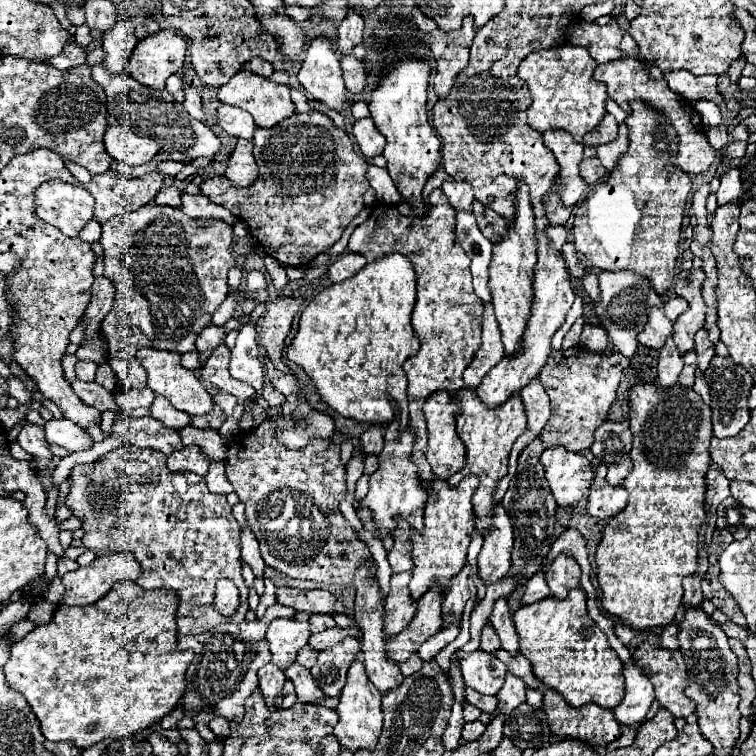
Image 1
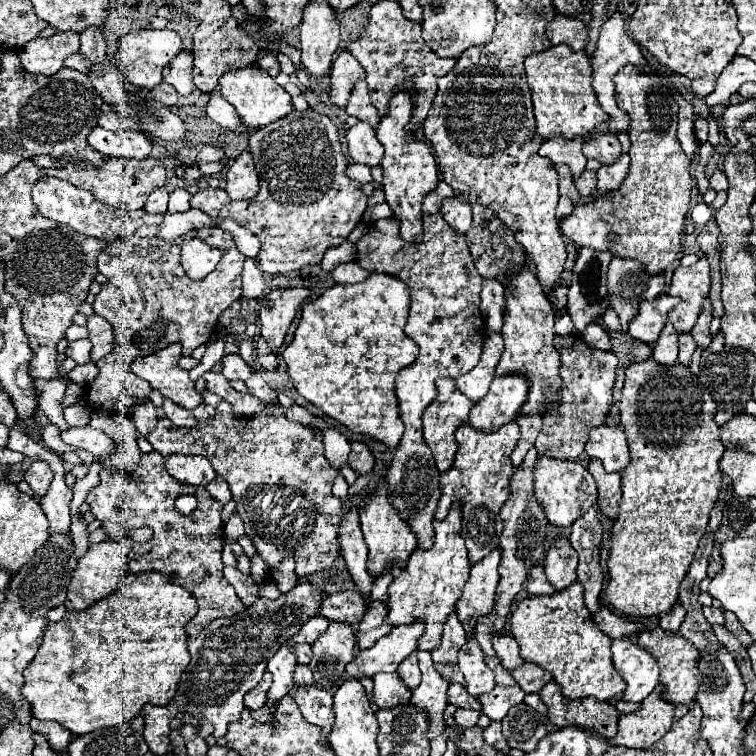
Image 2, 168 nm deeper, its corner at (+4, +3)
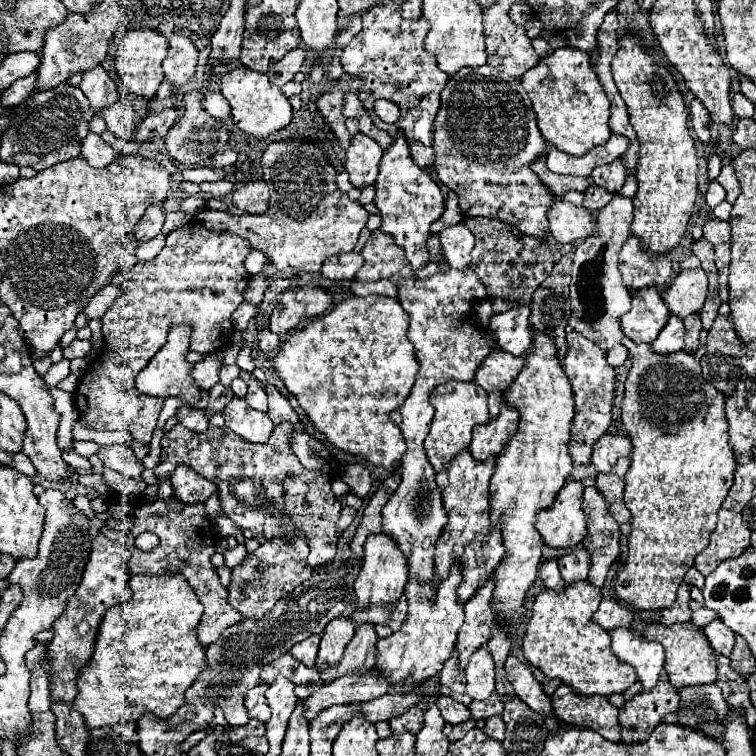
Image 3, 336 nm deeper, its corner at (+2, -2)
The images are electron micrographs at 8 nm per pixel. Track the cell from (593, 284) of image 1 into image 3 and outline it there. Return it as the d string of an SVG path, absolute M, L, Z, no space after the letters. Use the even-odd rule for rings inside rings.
M622 336L622 344L634 358L622 400L622 422L634 448L624 486L624 502L632 512L632 530L628 536L628 558L616 578L614 590L618 600L628 606L638 610L664 610L674 606L676 590L684 574L694 566L694 558L708 546L718 510L734 482L738 464L728 444L728 422L724 416L726 398L702 378L696 356L688 352L660 356L652 352L648 344L634 344L628 336Z

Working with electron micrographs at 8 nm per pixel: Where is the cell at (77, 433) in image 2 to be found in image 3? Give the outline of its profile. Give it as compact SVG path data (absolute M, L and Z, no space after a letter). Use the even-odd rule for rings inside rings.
M114 444L114 446L100 446L98 450L98 458L102 460L102 464L106 468L114 468L120 474L140 480L140 474L144 470L144 466L134 458L134 452L130 446L126 444Z

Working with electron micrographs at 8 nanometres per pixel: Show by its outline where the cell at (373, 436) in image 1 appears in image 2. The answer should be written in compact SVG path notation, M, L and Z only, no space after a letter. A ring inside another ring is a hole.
M352 443L348 463L360 475L366 475L366 473L370 473L374 469L374 457L372 457L370 449L364 443Z

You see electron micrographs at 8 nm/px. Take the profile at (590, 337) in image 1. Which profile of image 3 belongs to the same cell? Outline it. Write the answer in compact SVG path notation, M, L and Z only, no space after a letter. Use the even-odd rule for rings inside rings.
M618 344L616 348L612 348L612 350L608 350L606 352L606 358L608 358L608 362L612 364L612 366L622 366L624 364L624 360L628 358L628 350L622 346L622 344Z

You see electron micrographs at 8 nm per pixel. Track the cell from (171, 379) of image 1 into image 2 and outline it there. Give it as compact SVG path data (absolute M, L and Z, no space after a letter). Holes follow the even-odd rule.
M172 343L158 353L140 357L132 363L132 373L148 381L152 389L158 389L164 397L186 409L196 409L202 403L202 395L196 391L188 371L178 367L180 343Z

